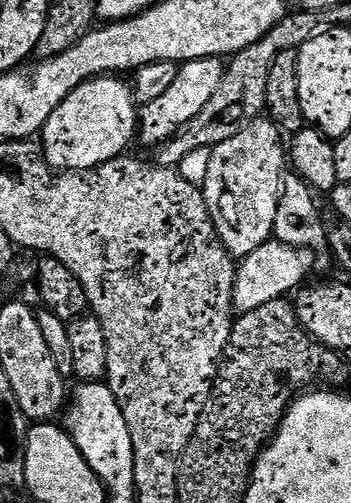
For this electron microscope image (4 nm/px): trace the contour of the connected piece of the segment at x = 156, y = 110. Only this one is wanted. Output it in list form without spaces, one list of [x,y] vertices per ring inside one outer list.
[[[216,57],[183,62],[178,68],[174,83],[166,93],[139,108],[138,141],[154,149],[175,137],[182,126],[185,126],[190,119],[194,119],[194,116],[206,107],[206,103],[210,101],[222,81],[225,68],[225,62]]]

